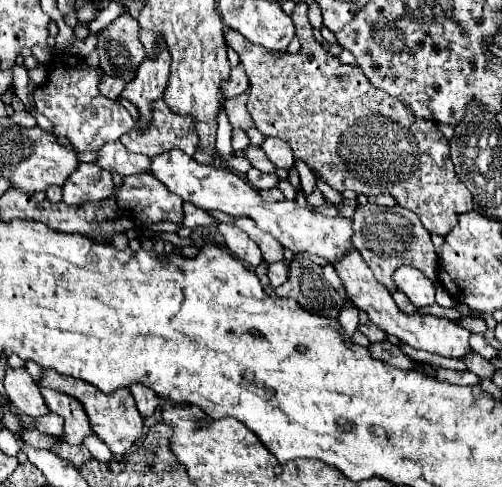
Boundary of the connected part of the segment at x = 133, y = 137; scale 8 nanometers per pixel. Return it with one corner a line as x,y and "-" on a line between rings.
157,100
153,104
151,128
145,132
133,128
121,138
121,144
129,152
145,154
149,158
155,158
175,148
183,150
187,156
193,156
197,152
199,136
189,116
173,114
163,100

